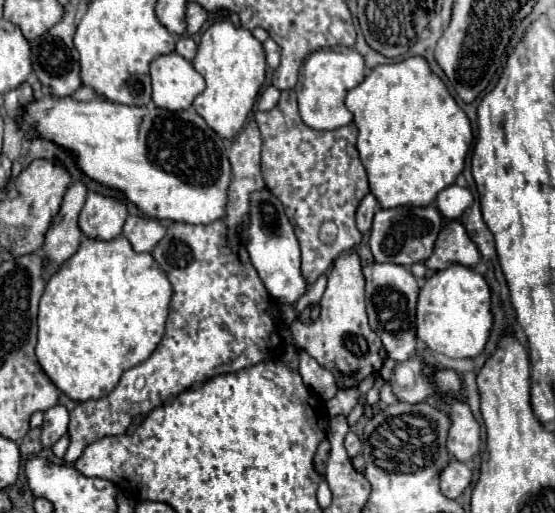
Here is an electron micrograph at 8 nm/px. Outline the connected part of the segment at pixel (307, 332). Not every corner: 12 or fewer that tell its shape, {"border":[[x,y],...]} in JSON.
{"border":[[356,254],[338,256],[314,324],[292,342],[338,388],[380,372]]}

